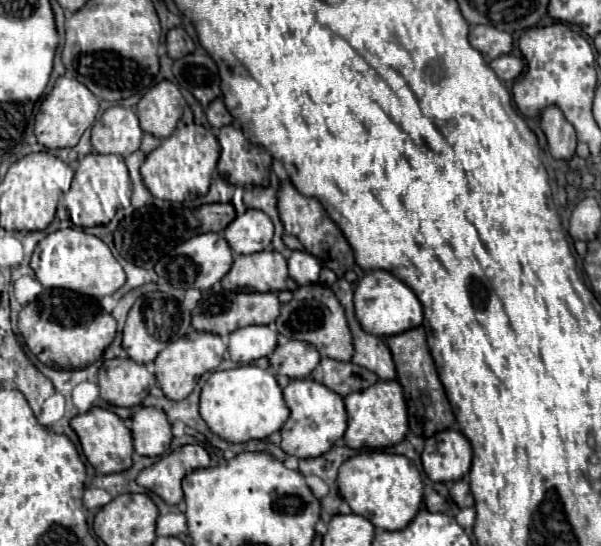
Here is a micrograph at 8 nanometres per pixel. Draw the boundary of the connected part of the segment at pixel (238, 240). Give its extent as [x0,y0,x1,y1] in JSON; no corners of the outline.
[225,210,273,254]

